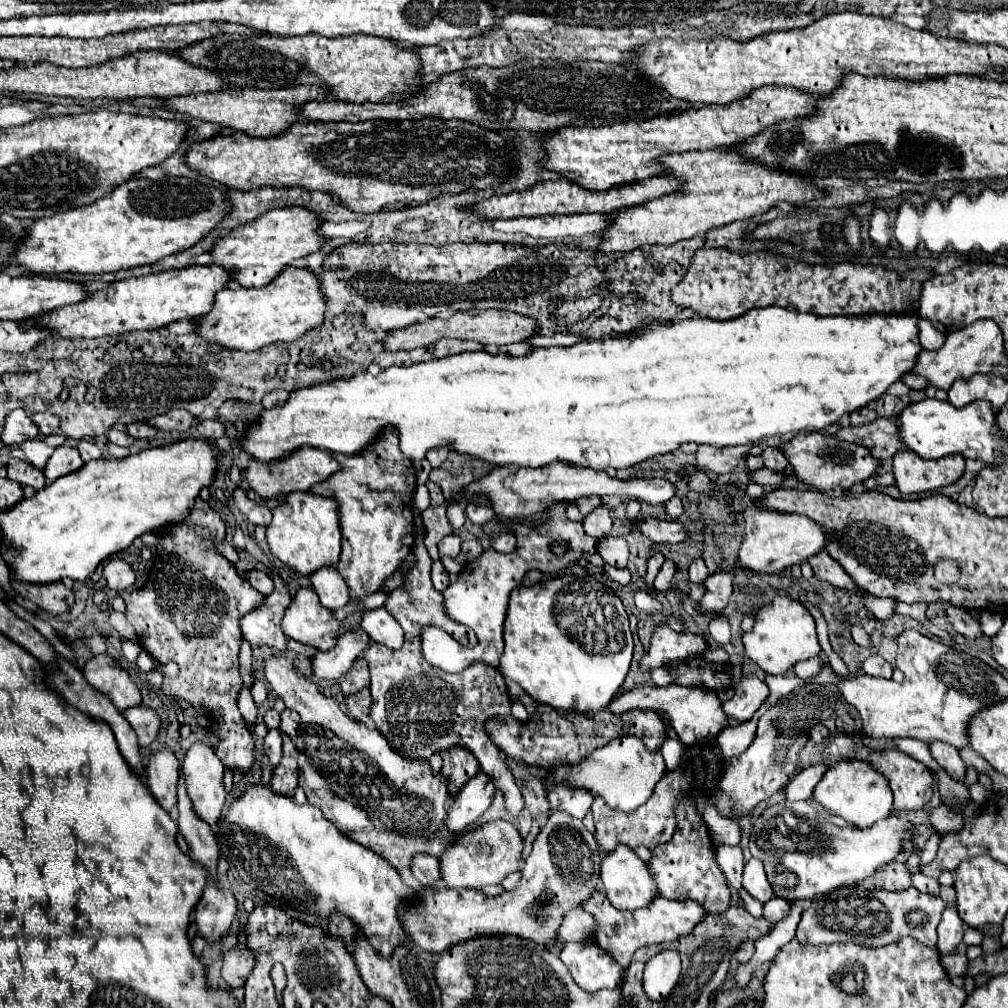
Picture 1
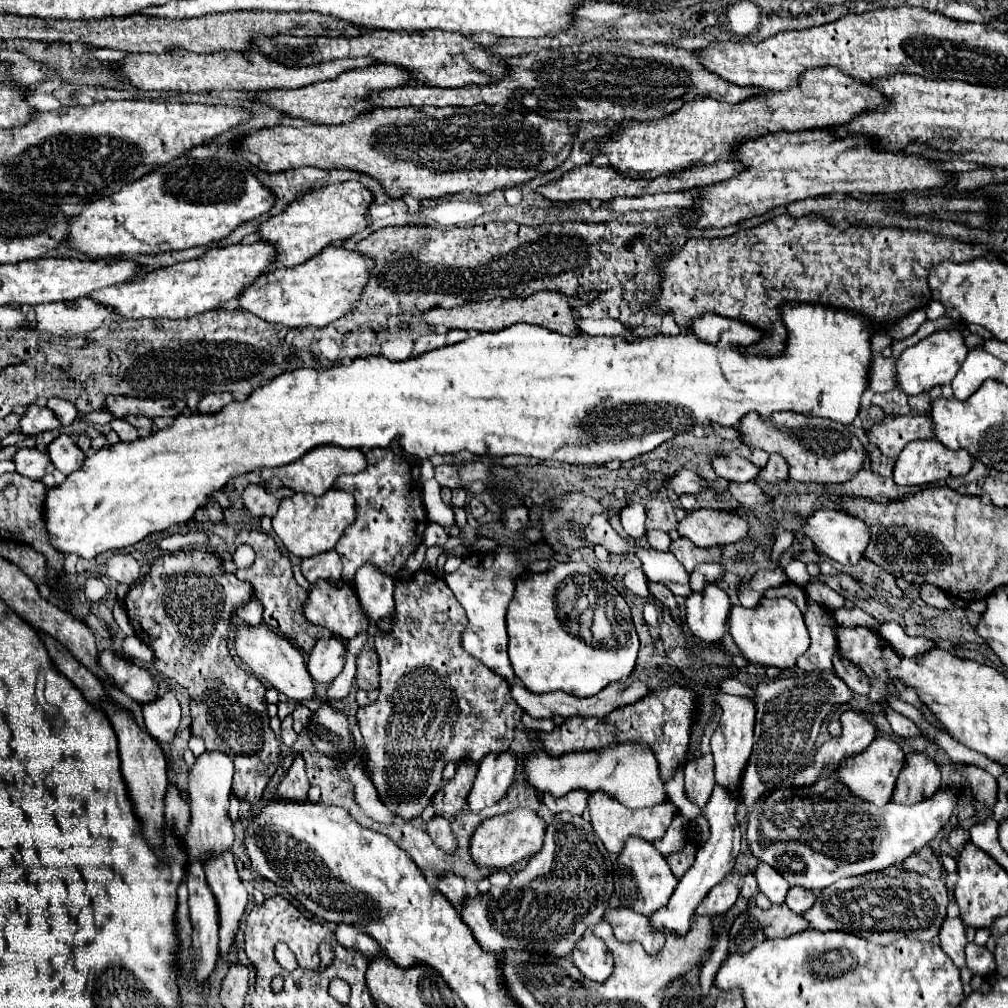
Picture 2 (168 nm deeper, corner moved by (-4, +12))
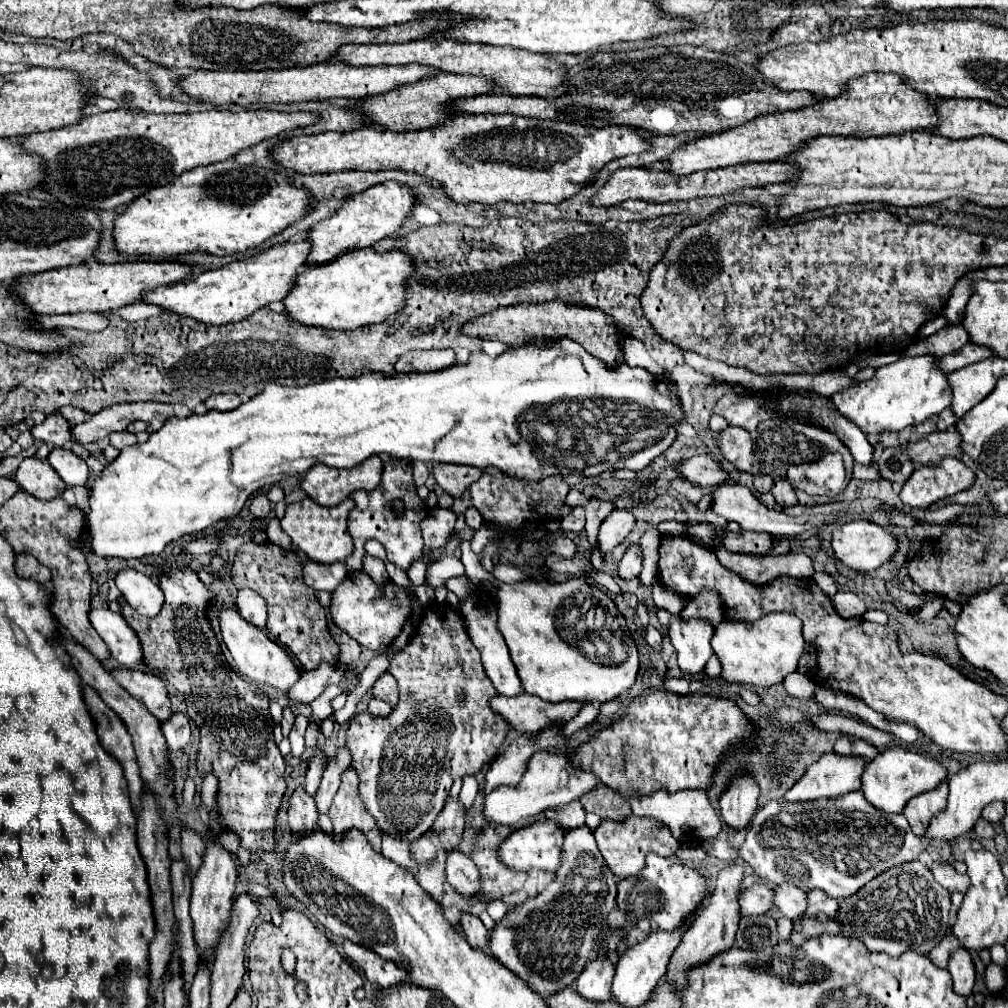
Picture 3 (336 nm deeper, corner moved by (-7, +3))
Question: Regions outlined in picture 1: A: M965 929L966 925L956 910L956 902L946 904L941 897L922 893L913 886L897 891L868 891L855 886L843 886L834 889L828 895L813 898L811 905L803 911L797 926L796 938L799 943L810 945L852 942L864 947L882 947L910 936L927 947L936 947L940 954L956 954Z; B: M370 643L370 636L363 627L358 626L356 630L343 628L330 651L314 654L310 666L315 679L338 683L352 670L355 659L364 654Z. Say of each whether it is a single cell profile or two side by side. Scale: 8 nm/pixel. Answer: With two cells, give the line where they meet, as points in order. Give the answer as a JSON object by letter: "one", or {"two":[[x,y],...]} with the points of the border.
{"A":{"two":[[946,904],[941,913],[940,921],[936,926],[936,946]]},"B":"one"}

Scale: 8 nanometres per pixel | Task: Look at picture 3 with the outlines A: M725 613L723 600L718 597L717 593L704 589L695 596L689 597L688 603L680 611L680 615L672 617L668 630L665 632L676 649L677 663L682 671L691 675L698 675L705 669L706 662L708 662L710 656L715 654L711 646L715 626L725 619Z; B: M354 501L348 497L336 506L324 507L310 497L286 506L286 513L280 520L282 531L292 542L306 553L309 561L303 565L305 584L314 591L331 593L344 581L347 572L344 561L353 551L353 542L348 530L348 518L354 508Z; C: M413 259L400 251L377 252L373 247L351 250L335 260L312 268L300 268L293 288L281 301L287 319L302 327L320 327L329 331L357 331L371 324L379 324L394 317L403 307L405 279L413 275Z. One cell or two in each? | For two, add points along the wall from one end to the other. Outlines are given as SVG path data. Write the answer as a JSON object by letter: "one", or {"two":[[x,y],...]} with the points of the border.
{"A":{"two":[[678,616],[707,619],[714,627]]},"B":{"two":[[309,561],[312,560],[324,565],[343,561]]},"C":"one"}

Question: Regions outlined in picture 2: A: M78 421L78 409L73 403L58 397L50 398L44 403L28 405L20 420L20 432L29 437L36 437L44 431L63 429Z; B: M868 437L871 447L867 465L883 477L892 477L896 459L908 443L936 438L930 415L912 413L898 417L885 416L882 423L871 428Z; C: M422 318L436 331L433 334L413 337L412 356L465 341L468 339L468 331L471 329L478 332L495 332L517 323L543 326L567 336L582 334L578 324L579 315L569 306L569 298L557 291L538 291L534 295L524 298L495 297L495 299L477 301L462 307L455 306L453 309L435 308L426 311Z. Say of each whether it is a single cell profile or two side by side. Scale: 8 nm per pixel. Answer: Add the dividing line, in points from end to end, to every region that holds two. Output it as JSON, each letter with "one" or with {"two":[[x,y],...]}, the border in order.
{"A":{"two":[[44,402],[54,415],[63,427]]},"B":{"two":[[871,446],[875,445],[884,454],[895,460]]},"C":{"two":[[436,330],[460,328],[467,332]]}}

